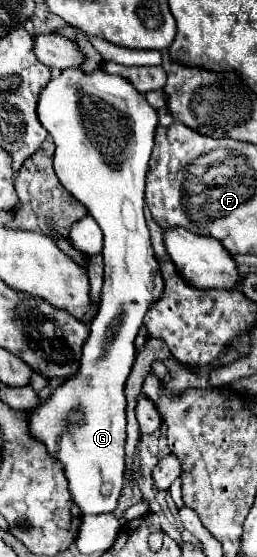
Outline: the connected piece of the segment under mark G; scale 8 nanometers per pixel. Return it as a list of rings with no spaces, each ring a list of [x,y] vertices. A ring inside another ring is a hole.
[[[65,69],[41,89],[37,101],[37,117],[41,125],[53,137],[55,149],[55,173],[63,187],[75,195],[89,211],[91,217],[99,223],[105,243],[103,243],[103,261],[105,261],[105,283],[101,291],[101,301],[97,317],[91,323],[89,339],[83,347],[81,371],[69,377],[61,387],[53,391],[49,399],[29,413],[29,431],[35,439],[41,439],[47,445],[47,451],[55,455],[63,467],[69,481],[69,491],[83,515],[111,513],[117,507],[117,499],[123,489],[123,471],[125,471],[125,381],[131,373],[135,351],[133,339],[137,337],[145,313],[151,305],[163,295],[163,277],[159,263],[155,259],[153,247],[149,243],[149,229],[143,217],[143,195],[145,195],[145,177],[149,169],[149,153],[153,151],[153,135],[157,127],[157,111],[149,107],[145,97],[131,87],[127,79],[109,75],[101,69],[85,73],[83,69]]]

